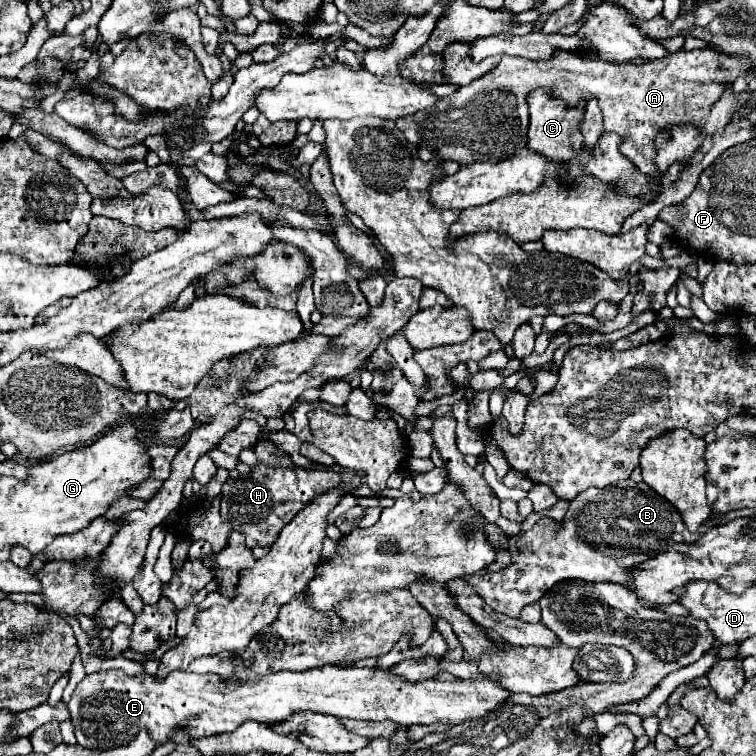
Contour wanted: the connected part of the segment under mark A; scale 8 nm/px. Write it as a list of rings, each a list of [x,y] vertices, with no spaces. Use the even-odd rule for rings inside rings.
[[[692,49],[666,53],[662,59],[652,59],[642,63],[640,67],[632,67],[630,63],[604,63],[604,61],[586,61],[568,51],[554,51],[550,59],[544,61],[526,61],[520,57],[502,57],[496,69],[480,77],[478,81],[456,89],[452,97],[440,97],[436,105],[428,107],[428,111],[418,111],[416,115],[406,115],[396,119],[396,127],[404,133],[406,141],[418,147],[418,155],[422,161],[430,161],[434,155],[440,159],[450,159],[460,165],[468,165],[474,161],[498,163],[510,159],[518,151],[526,147],[526,131],[528,131],[528,93],[538,87],[552,89],[554,97],[564,101],[568,107],[576,107],[580,101],[588,103],[590,99],[600,101],[600,109],[604,115],[604,131],[614,131],[622,137],[620,153],[626,155],[642,173],[650,175],[654,171],[654,135],[658,135],[658,127],[666,127],[666,123],[702,123],[708,115],[710,107],[724,93],[724,83],[734,83],[736,77],[742,77],[750,67],[754,67],[744,57],[728,57],[716,49]]]

